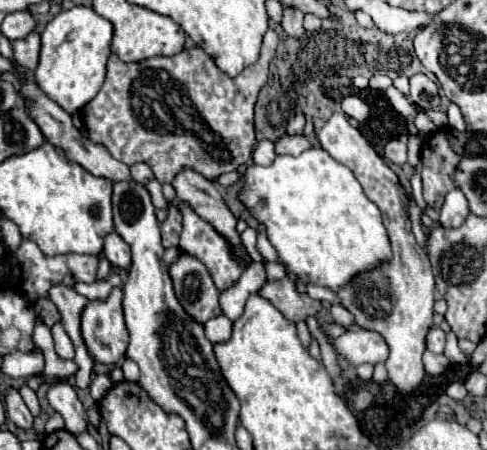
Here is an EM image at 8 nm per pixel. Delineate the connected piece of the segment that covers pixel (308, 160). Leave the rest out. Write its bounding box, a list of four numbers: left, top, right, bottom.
[238,147,392,291]

